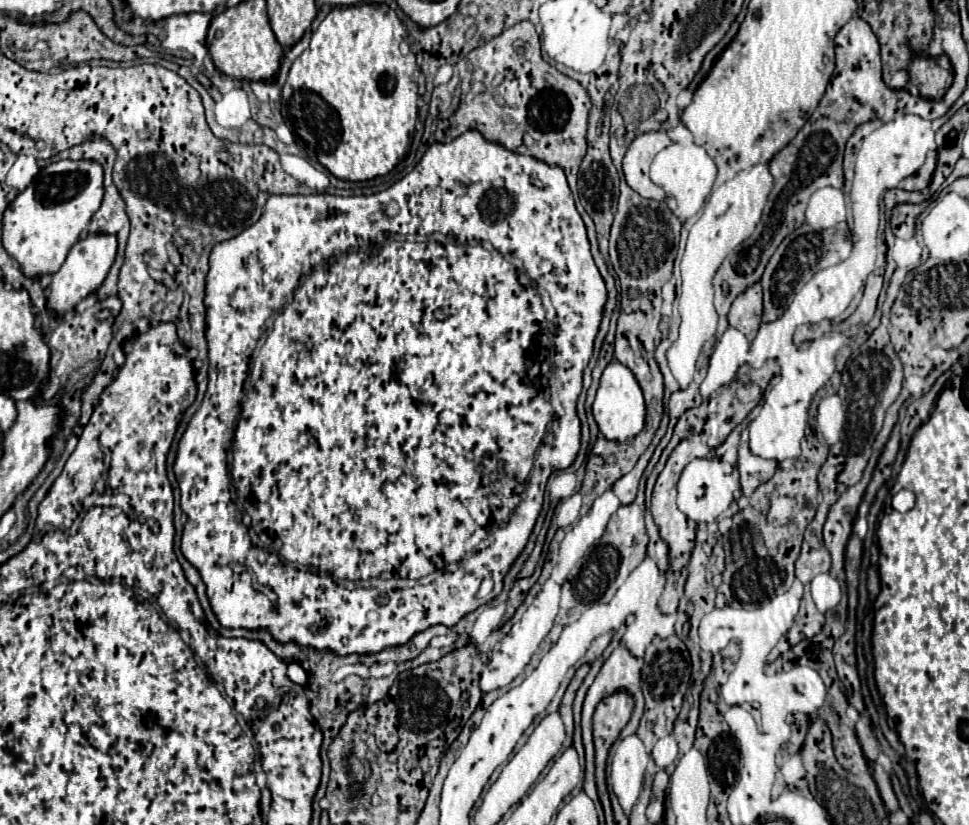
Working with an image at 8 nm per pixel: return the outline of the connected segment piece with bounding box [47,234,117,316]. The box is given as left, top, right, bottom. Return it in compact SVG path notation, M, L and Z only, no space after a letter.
M91 234L91 236L85 236L83 240L79 240L69 250L63 266L51 278L51 284L47 288L47 308L53 314L63 316L63 314L71 312L85 296L97 292L97 288L103 284L103 280L115 260L115 252L117 252L117 238L115 236Z

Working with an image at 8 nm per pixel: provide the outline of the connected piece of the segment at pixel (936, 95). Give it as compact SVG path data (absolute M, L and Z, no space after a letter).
M921 56L915 58L909 66L909 80L919 88L919 94L929 100L941 100L947 92L945 88L951 86L953 74L939 64L935 64L933 58Z

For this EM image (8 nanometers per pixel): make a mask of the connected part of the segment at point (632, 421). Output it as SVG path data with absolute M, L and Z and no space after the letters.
M609 362L605 366L597 396L593 402L593 416L599 424L601 434L615 442L625 442L627 438L635 438L635 434L639 434L639 430L643 430L643 422L645 422L643 392L639 388L633 372L627 366L623 366L621 362Z

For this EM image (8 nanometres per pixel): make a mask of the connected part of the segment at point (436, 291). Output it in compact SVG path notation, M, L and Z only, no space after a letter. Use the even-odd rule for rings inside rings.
M469 130L469 132L467 132L467 134L461 134L461 136L459 136L459 138L455 138L455 140L453 140L453 142L449 142L449 144L439 144L439 142L435 142L435 144L431 144L431 146L429 146L429 150L427 150L427 152L425 152L425 156L423 156L423 158L421 158L421 162L419 162L419 164L417 164L417 166L415 166L415 168L413 168L413 172L409 172L409 174L407 174L407 176L405 176L405 178L401 178L401 180L399 180L399 182L395 182L395 184L393 184L393 186L391 186L391 188L387 188L387 190L383 190L383 192L379 192L379 194L371 194L371 196L347 196L347 198L343 198L343 196L331 196L331 194L311 194L311 196L271 196L271 198L269 198L269 200L267 200L267 204L265 204L265 212L263 212L263 216L261 216L261 218L259 218L259 222L257 222L257 224L255 224L255 226L251 226L251 228L247 228L247 230L243 230L243 232L241 232L241 234L239 234L239 236L235 236L235 238L231 238L231 240L227 240L227 242L221 242L221 244L217 244L217 246L215 246L215 248L213 248L213 252L211 252L211 258L209 258L209 266L211 266L211 268L209 268L209 274L207 274L207 294L205 294L205 306L207 306L207 342L209 342L209 388L207 388L207 392L205 392L205 398L203 398L203 412L199 412L199 410L197 410L197 412L195 412L195 416L193 416L193 418L191 418L191 422L189 422L189 426L187 426L187 430L185 430L185 434L183 434L183 438L181 438L181 442L179 442L179 452L177 452L177 460L175 460L175 466L173 466L173 470L175 470L175 476L177 476L177 482L179 482L179 488L181 488L181 508L183 508L183 512L185 512L185 514L187 514L187 516L189 516L189 518L191 518L191 522L189 522L189 524L187 524L187 526L185 526L185 530L183 530L183 540L181 540L181 552L183 552L183 556L185 556L185 558L187 558L187 560L189 560L189 562L191 562L191 564L193 564L193 566L195 566L195 568L197 568L197 570L199 570L199 572L201 572L201 578L203 578L203 582L205 582L205 584L207 584L207 596L209 596L209 600L211 600L211 606L213 606L213 612L215 612L215 616L217 616L217 620L219 620L219 622L221 622L221 626L225 626L225 628L247 628L247 630L255 630L255 628L267 628L267 630L269 630L269 632L271 632L271 634L273 634L273 638L275 638L275 640L279 640L279 642L289 642L289 640L293 640L293 642L297 642L297 644L301 644L301 646L311 646L311 648L317 648L317 650L323 650L323 648L329 648L329 650L333 650L333 652L335 652L335 654L339 654L339 656L345 656L345 654L355 654L355 652L357 652L357 654L373 654L373 652L379 652L379 650L383 650L383 648L391 648L391 646L399 646L399 644L405 644L405 642L409 642L409 640L411 640L411 638L413 638L413 636L415 636L415 634L417 634L417 632L423 632L423 630L427 630L427 628L429 628L429 626L433 626L433 624L445 624L445 626L455 626L455 624L457 624L457 622L459 622L459 620L461 620L461 618L463 618L463 616L465 616L465 614L469 614L469 612L471 612L471 610L475 610L475 608L479 608L479 606L481 606L481 604L487 604L487 602L489 602L489 600L493 600L493 598L495 598L495 596L497 596L497 594L499 594L499 592L501 592L501 588L503 588L503 576L505 576L505 574L507 574L507 570L509 570L509 566L511 566L511 564L513 564L513 562L515 562L515 558L517 558L517 556L519 556L519 554L521 554L521 550L523 550L523 548L525 548L525 544L527 544L527 538L529 538L529 534L531 534L531 530L533 530L533 526L535 526L535 520L537 520L537 516L539 516L539 512L541 512L541 506L543 506L543 492L545 492L545 484L547 484L547 478L549 478L549 476L551 476L551 472L553 472L553 470L559 470L559 468L569 468L569 466L571 466L571 464L573 464L573 460L575 460L575 456L577 456L577 452L579 452L579 442L581 442L581 424L579 424L579 418L577 418L577 414L575 414L575 402L577 402L577 396L579 396L579 392L581 392L581 376L583 376L583 368L585 368L585 366L587 366L587 362L589 362L589 358L591 358L591 352L593 352L593 340L595 340L595 336L597 336L597 330L599 330L599 322L601 322L601 312L603 312L603 306L605 306L605 300L607 300L607 290L605 290L605 282L603 282L603 278L601 278L601 274L599 274L599 270L597 270L597 266L595 266L595 262L593 262L593 256L591 256L591 252L589 252L589 240L587 240L587 232L585 232L585 226L583 226L583 220L581 220L581 216L579 216L579 212L577 212L577 208L575 208L575 202L573 202L573 198L571 198L571 190L569 190L569 186L567 186L567 178L565 178L565 174L563 174L563 170L559 170L559 166L553 166L553 168L551 168L551 166L547 166L547 164L545 164L545 162L539 162L539 160L537 160L537 158L531 158L531 156L521 156L521 154L515 154L515 152L509 152L509 150L505 150L505 148L503 148L503 146L499 146L499 144L493 144L493 142L487 142L487 140L485 140L485 138L483 138L483 136L481 136L481 134L479 134L479 132L477 132L477 130ZM389 200L395 200L395 202L397 202L397 204L399 204L399 214L397 214L397 216L387 216L387 214L385 214L385 206L387 206L387 204L389 204ZM409 234L427 234L427 236L429 236L429 234L445 234L445 236L447 236L447 238L449 238L449 242L447 242L447 244L439 244L439 242L429 242L429 240L427 240L427 242L413 242L413 240L407 240L407 238L409 238ZM481 242L491 242L491 244L493 244L493 252L489 252L489 250L487 250L487 248L485 248L485 246L483 246L483 244L481 244ZM509 256L511 256L511 258L519 258L519 260L521 260L521 262L523 262L523 266L525 266L525 270L527 270L527 274L529 274L529 280L527 280L527 278L525 278L525 284L521 284L521 280L519 280L519 272L517 272L517 268L515 268L515 266L513 266L513 264L511 264L511 262L507 262L507 260L505 260L505 258L509 258ZM531 280L533 280L533 282L537 282L537 284L539 284L539 286L541 286L541 288L545 288L545 290L547 290L547 292L549 292L549 296L551 296L551 300L553 300L553 306L555 306L555 310L557 310L557 314L555 314L555 320L553 320L553 322L555 322L555 328L557 328L557 332L553 332L553 336L551 336L551 332L549 332L549 330L547 330L547 322L545 322L545 312L543 312L543 308L541 308L541 298L539 298L539 294L537 294L537 288L535 288L535 284L533 284L533 282L531 282ZM281 308L285 308L285 310L283 310L283 314L279 314L279 316L277 316L277 318L275 318L275 322L273 322L273 328L271 328L271 332L267 332L267 326L265 326L265 322L267 322L267 318L269 318L269 316L271 316L271 314L273 314L273 312L275 312L275 310L281 310ZM551 352L553 352L553 360L551 360L551 370L553 370L553 372L555 372L555 376L557 376L557 388L556 388L556 385L555 385L555 376L554 376L554 373L553 373L553 372L551 372L551 373L550 373L550 374L549 374L549 375L547 375L547 376L546 376L546 380L545 380L545 374L547 374L547 372L549 372L549 368L547 368L547 356L549 356L549 354L551 354ZM235 378L237 378L237 380L241 380L241 378L243 378L243 380L241 380L241 384L231 384L231 380L235 380ZM241 402L243 402L243 414L241 414L241 420L239 420L239 426L237 426L237 430L235 430L235 424L236 424L236 422L237 422L237 420L238 420L238 419L237 419L237 418L238 418L238 417L239 417L239 415L240 415L240 410L241 410ZM231 440L233 440L233 470L231 470L231 476L229 476L229 468L231 468L231 460L229 460L229 448L231 448ZM231 478L233 478L233 484L235 484L235 488L237 488L237 494L239 494L239 500L241 500L241 504L243 504L243 506L245 506L245 510L251 510L251 514L249 514L249 516L251 516L251 526L253 526L253 530L255 530L255 532L257 532L257 534L259 534L259 536L261 536L261 538L263 538L263 540L265 540L265 542L267 542L267 544L269 544L269 546L271 546L271 550L273 550L273 552L277 552L277 554L279 554L279 558L283 558L283 560L287 560L287 562L291 562L291 564L297 564L297 566L301 566L301 568L309 568L309 570L329 570L329 572L331 572L331 574L333 574L333 578L335 578L335 580L333 580L333 578L327 578L327 576L319 576L319 574L313 574L313 572L307 572L307 570L295 570L295 568L291 568L291 566L287 566L287 564L283 564L283 562L281 562L281 560L279 560L279 558L277 558L277 556L275 556L275 554L271 554L271 552L269 552L269 550L267 550L267 548L257 548L257 546L253 546L253 542L251 542L251 538L249 538L249 530L247 530L247 526L245 526L245 524L243 524L243 514L241 514L241 508L239 508L239 506L237 506L237 504L235 504L235 502L233 502L233 500L231 500ZM499 530L503 530L503 536L495 536L495 534L497 534L497 532L499 532ZM489 534L491 534L491 536L493 536L493 538L495 538L495 540L493 540L493 544L491 544L491 546L489 546L489 548L485 548L485 550L487 550L487 552L485 552L485 550L481 550L481 552L475 552L475 550L477 550L477 544L479 544L479 542L481 542L481 540L483 540L483 538L487 538L487 536L489 536ZM435 570L449 570L449 572L443 572L443 574L439 574L439 576L437 576L437 578L435 578L435 580L433 580L433 582L431 582L431 584L427 584L427 586L419 586L419 590L413 590L413 588L393 588L393 590L379 590L379 588L375 588L375 586L373 586L373 584L369 584L369 582L363 582L363 586L361 586L361 584L357 584L357 582L361 582L361 580L369 580L369 578L373 578L373 576L381 576L381 578L385 578L385 580L389 580L389 578L413 578L413 580L419 580L419 578L423 578L423 576L427 576L427 574L431 574L431 572L435 572ZM485 578L493 578L493 592L491 592L491 594L489 594L489 596L485 596L485 598L477 598L477 596L475 596L475 594L477 594L477 590L479 590L479 584L481 584L481 582L483 582L483 580L485 580Z

